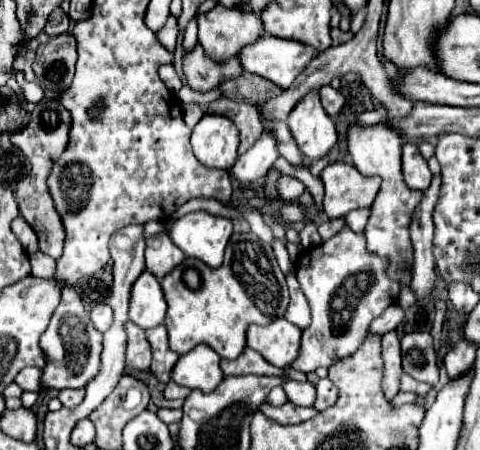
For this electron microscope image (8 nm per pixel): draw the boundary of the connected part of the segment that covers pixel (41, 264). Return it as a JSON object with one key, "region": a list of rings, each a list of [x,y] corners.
{"region":[[[37,251],[35,255],[29,255],[29,261],[31,261],[31,267],[33,267],[33,275],[39,275],[43,279],[53,279],[55,277],[55,259]]]}

